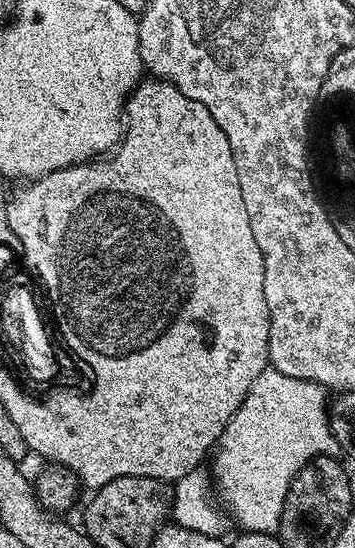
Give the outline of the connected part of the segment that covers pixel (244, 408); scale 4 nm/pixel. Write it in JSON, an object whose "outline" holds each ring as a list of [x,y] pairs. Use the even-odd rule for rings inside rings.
{"outline":[[[271,368],[254,380],[246,400],[242,400],[214,447],[214,486],[219,501],[228,505],[241,531],[279,531],[284,501],[294,476],[318,455],[337,453],[329,413],[329,395],[317,382],[286,376]]]}

